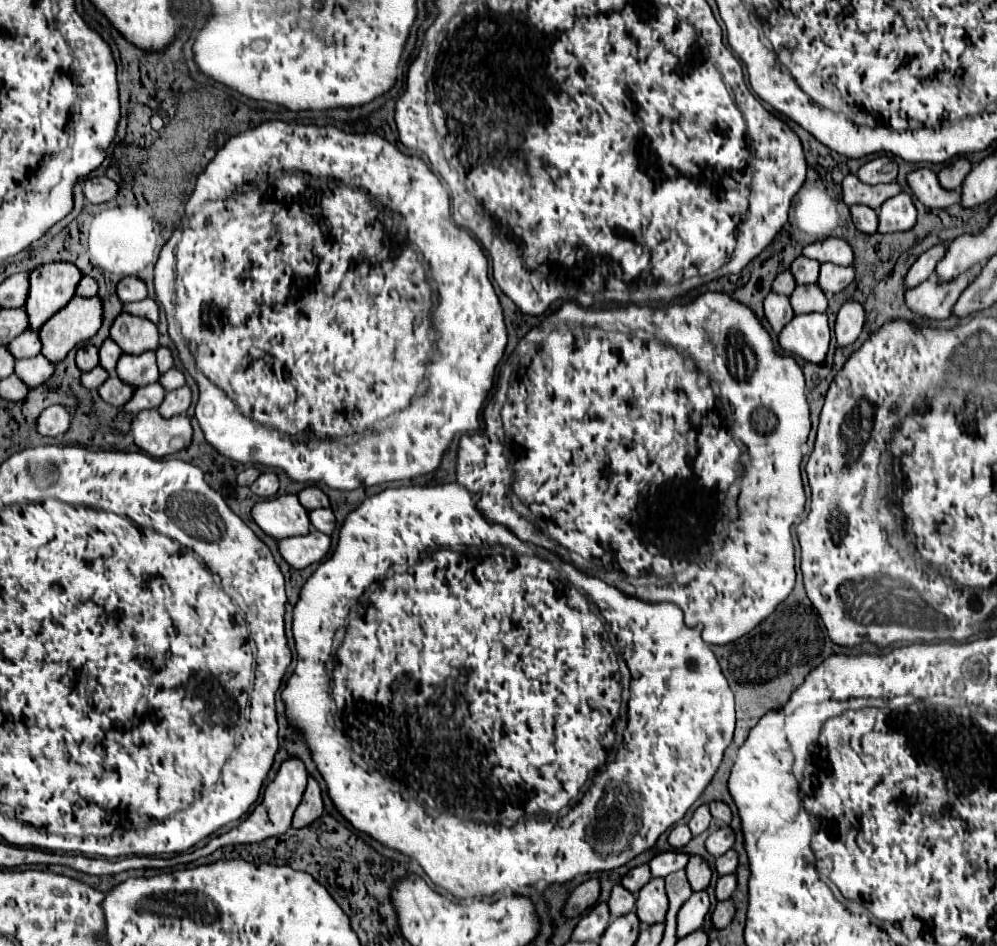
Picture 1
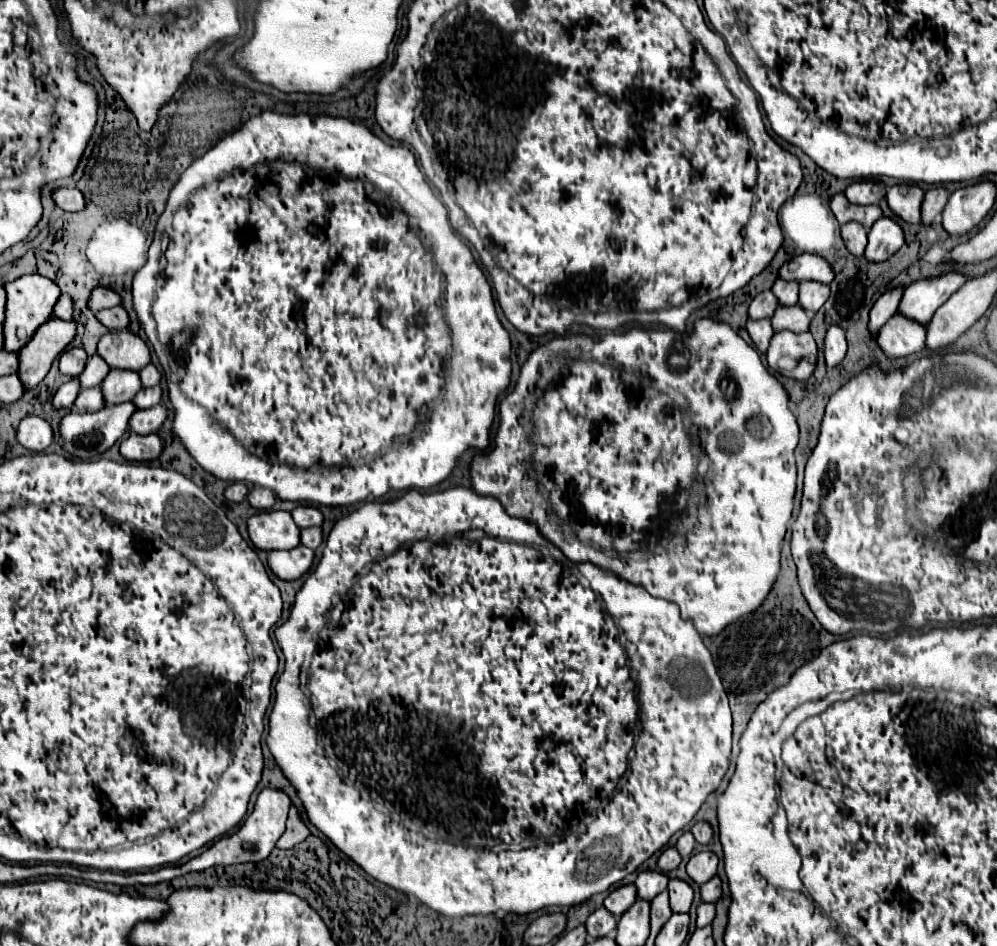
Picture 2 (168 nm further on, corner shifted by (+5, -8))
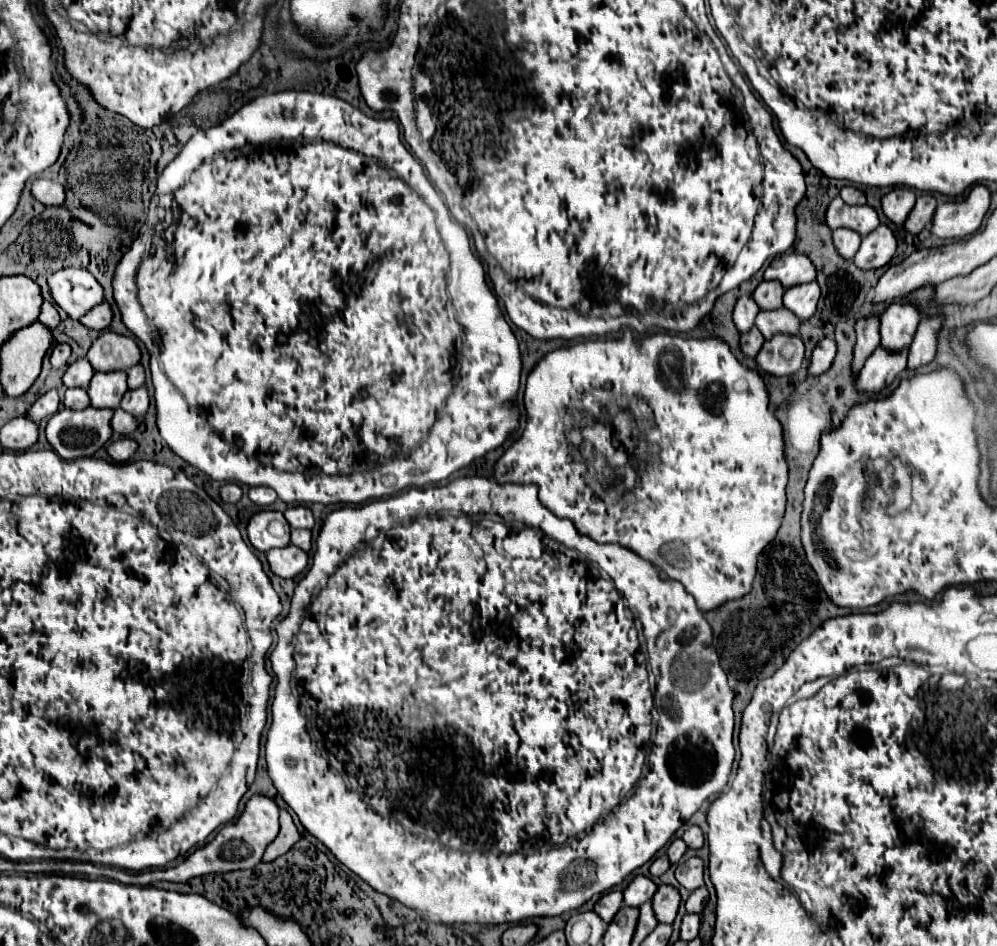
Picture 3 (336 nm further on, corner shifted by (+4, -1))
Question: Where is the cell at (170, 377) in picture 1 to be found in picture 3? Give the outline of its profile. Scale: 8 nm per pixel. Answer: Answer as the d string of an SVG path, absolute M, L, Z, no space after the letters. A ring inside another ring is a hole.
M141 386L137 390L127 390L123 400L121 400L121 408L133 416L145 416L147 408L149 408L149 390L147 386Z

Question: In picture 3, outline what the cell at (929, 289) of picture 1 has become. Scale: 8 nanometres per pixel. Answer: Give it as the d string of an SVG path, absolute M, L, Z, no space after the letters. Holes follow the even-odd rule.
M877 346L861 368L857 388L865 392L879 392L885 384L891 384L895 376L907 368L907 352L909 348L903 348L901 352L889 352L887 348Z

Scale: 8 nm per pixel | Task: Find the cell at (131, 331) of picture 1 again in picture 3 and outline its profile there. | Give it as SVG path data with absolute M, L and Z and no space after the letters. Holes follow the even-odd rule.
M103 332L91 344L87 360L97 372L129 370L141 360L141 350L137 342L129 336L117 332Z

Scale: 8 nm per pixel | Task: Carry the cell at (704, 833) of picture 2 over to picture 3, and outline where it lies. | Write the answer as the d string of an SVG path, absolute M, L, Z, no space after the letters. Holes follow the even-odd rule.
M689 826L683 834L683 840L687 842L689 848L701 848L705 838L703 838L703 830L699 826Z

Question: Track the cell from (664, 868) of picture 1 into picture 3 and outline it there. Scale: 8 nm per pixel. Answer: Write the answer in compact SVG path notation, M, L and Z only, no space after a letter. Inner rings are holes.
M639 874L639 876L633 878L633 882L623 892L625 894L625 904L639 908L641 904L645 904L647 900L653 898L653 892L657 892L657 884L651 878Z

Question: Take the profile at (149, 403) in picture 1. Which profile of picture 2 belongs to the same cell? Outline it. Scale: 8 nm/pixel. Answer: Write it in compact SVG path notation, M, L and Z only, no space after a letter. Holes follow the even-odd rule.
M120 403L120 405L112 405L112 407L106 405L96 413L70 411L60 421L60 437L62 437L64 451L82 461L98 459L104 451L108 451L124 435L126 427L128 427L128 419L134 411L136 411L136 407L132 407L132 403Z

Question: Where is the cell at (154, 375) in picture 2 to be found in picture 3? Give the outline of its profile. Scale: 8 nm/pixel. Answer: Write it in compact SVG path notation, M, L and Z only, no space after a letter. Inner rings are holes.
M141 364L129 370L129 388L139 388L145 384L145 368Z

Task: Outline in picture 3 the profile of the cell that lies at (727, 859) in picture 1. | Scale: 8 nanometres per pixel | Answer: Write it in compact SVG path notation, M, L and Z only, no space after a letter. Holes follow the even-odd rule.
M701 886L701 888L693 890L691 896L689 896L689 900L687 900L687 904L685 904L687 906L687 912L703 912L703 906L705 906L707 896L709 896L707 886Z

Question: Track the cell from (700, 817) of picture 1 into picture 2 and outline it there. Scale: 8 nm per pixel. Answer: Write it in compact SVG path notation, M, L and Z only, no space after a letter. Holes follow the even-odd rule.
M686 831L680 839L678 839L678 843L676 843L676 849L678 849L678 853L682 855L682 857L690 857L690 853L692 853L692 849L694 849L694 839L692 839L692 833L690 831Z

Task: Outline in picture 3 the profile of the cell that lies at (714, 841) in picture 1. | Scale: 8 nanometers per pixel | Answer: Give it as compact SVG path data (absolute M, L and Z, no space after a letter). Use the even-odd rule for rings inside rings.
M699 856L687 858L683 864L679 864L679 866L677 866L675 876L677 876L679 884L681 884L681 886L685 886L687 890L701 888L701 886L705 884L705 882L703 882L703 876L705 876L703 858L699 858Z

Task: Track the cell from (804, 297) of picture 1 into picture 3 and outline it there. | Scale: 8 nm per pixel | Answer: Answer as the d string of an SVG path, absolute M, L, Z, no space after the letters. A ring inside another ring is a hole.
M779 308L773 312L759 312L755 324L761 330L761 334L765 336L765 340L769 340L777 332L797 336L801 320L797 320L797 316L793 316L793 312L789 312L787 308Z

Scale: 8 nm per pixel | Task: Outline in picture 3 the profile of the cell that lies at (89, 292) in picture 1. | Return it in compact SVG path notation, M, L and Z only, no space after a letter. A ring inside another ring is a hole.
M50 301L43 303L38 321L45 324L46 326L49 326L51 330L59 325L61 320L54 302Z

